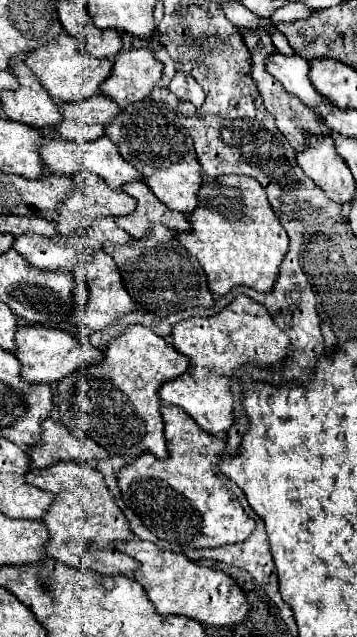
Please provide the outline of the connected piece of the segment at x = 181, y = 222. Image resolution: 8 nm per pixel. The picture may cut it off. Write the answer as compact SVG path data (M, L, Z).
M145 182L123 184L121 190L127 192L129 196L133 196L137 202L135 212L131 212L131 216L115 218L117 226L123 228L129 236L145 238L147 232L155 224L165 224L173 232L189 232L191 230L187 216L183 212L169 210L161 200L157 200L157 196L149 190L149 186Z

